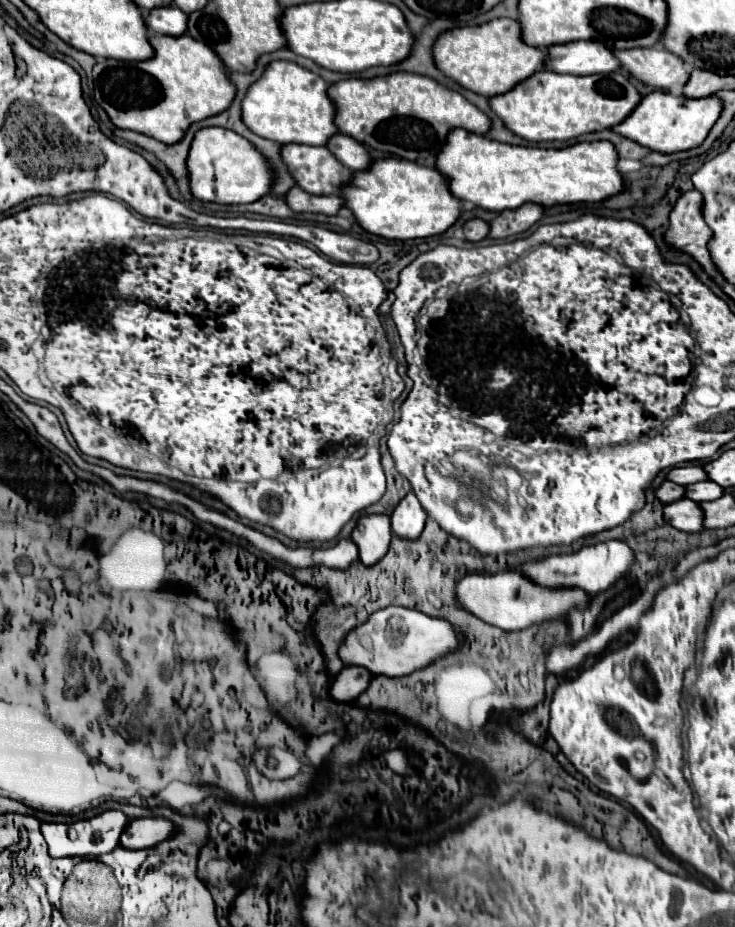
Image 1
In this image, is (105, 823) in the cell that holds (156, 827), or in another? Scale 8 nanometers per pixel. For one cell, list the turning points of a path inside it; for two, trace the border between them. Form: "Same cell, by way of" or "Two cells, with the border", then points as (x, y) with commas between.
Two cells, with the border (120, 845), (121, 835), (126, 831), (126, 828), (129, 827), (131, 820)

